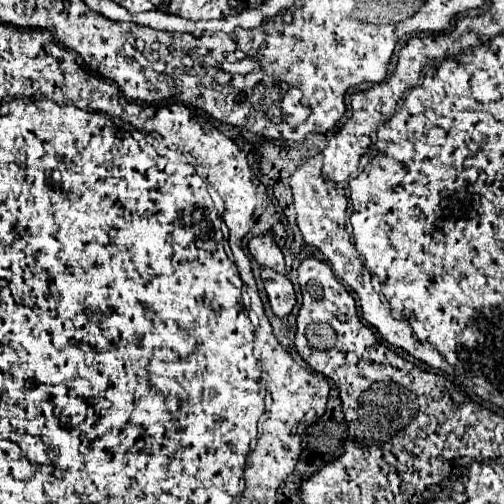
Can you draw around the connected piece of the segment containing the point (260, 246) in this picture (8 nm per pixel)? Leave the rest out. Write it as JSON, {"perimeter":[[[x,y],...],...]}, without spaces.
{"perimeter":[[[263,233],[259,237],[253,237],[249,241],[249,253],[255,257],[255,261],[261,267],[271,267],[277,273],[285,273],[285,261],[283,253],[273,241],[273,233]]]}

